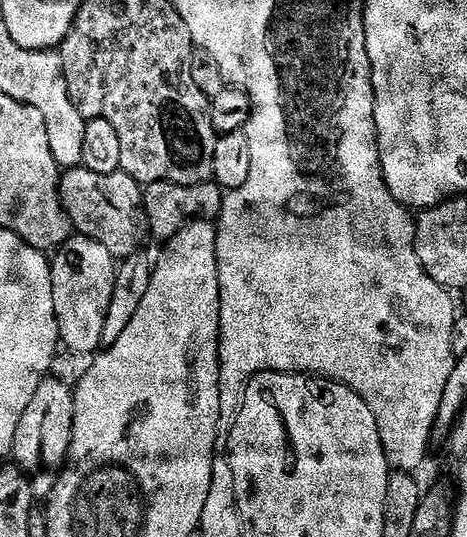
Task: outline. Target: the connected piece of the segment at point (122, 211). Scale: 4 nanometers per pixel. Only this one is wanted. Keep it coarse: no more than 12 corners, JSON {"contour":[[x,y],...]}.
{"contour":[[83,166],[60,178],[74,232],[112,260],[150,236],[142,184]]}

